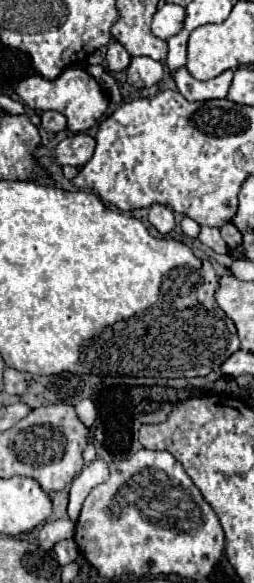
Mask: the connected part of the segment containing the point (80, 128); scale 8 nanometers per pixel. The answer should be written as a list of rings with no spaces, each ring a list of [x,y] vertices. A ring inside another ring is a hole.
[[[67,68],[55,80],[47,80],[43,76],[31,76],[17,86],[17,96],[33,110],[55,110],[67,118],[69,132],[87,132],[109,108],[109,98],[103,94],[101,86],[81,68]]]

